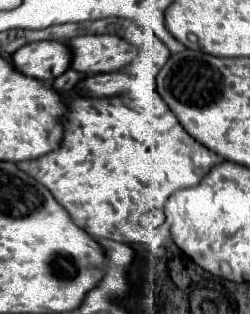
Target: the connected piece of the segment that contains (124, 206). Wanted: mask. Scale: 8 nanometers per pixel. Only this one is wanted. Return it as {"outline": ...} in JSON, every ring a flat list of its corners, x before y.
{"outline":[[130,18,118,19,121,26,116,34,138,50,138,56,122,70,136,80,138,90,129,90,122,96,112,98,72,98,68,102,70,112,64,124,64,140,60,148,38,160,20,162,18,168,42,182,54,194,54,198,70,212,72,220,94,238,110,238,116,242,134,244,142,242,142,228,132,228,128,218,132,212,142,210,142,202,148,204,148,196,158,196,156,206,162,208,170,194,182,188,196,186,222,160,216,152,208,150,200,142,194,142,192,136,188,136,188,132,178,124,178,118,172,114,172,110,168,110,166,102,162,102,160,96,155,96,159,68,149,53,148,46,152,45,150,28,139,28]]}

